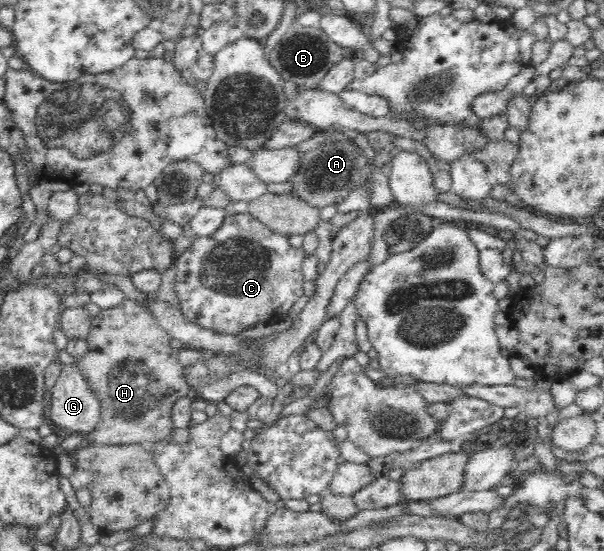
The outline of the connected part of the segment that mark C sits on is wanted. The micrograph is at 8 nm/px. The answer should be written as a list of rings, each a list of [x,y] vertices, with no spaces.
[[[249,212],[226,215],[223,218],[222,224],[218,227],[218,230],[215,230],[210,236],[195,236],[192,239],[192,244],[190,244],[190,246],[180,254],[180,258],[176,260],[174,292],[176,292],[176,298],[178,298],[178,308],[180,308],[180,312],[188,322],[193,322],[200,329],[213,330],[218,334],[239,335],[242,333],[242,330],[248,330],[250,326],[256,326],[256,324],[260,324],[260,322],[264,323],[268,321],[275,311],[291,307],[292,304],[303,295],[302,284],[304,281],[302,264],[305,257],[306,254],[303,248],[294,248],[289,243],[289,237],[272,232],[264,223],[250,215]]]

